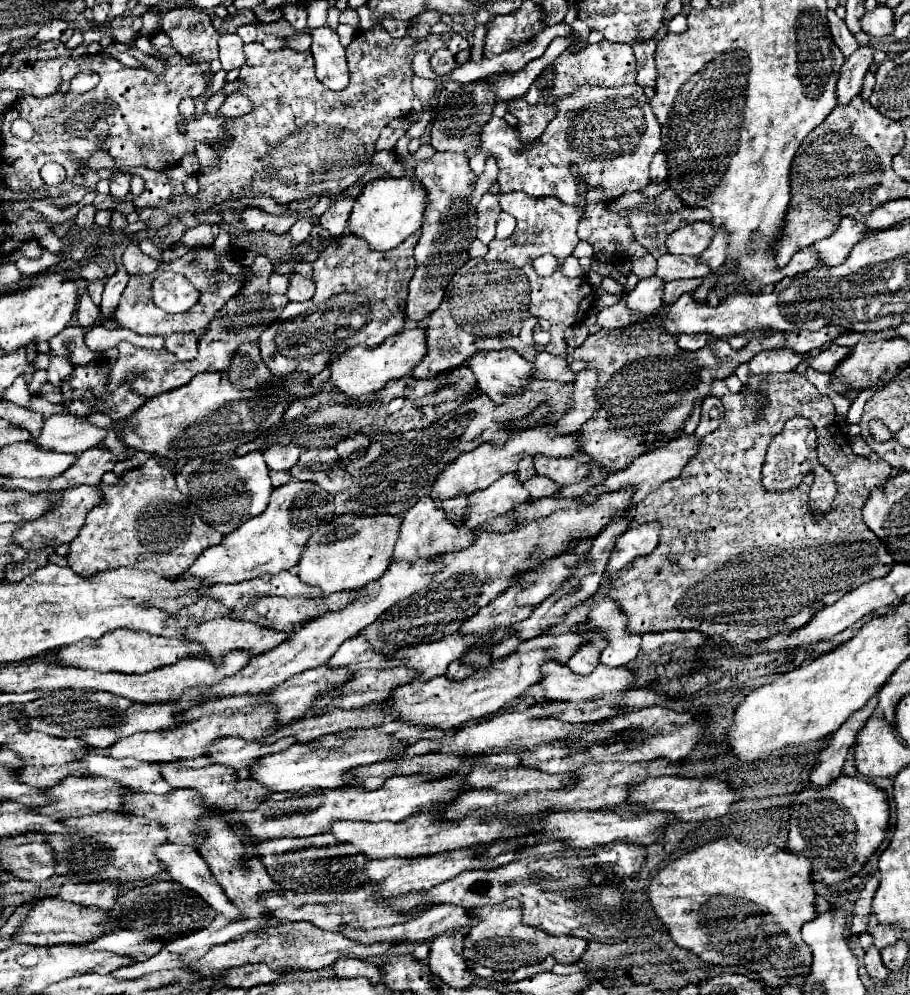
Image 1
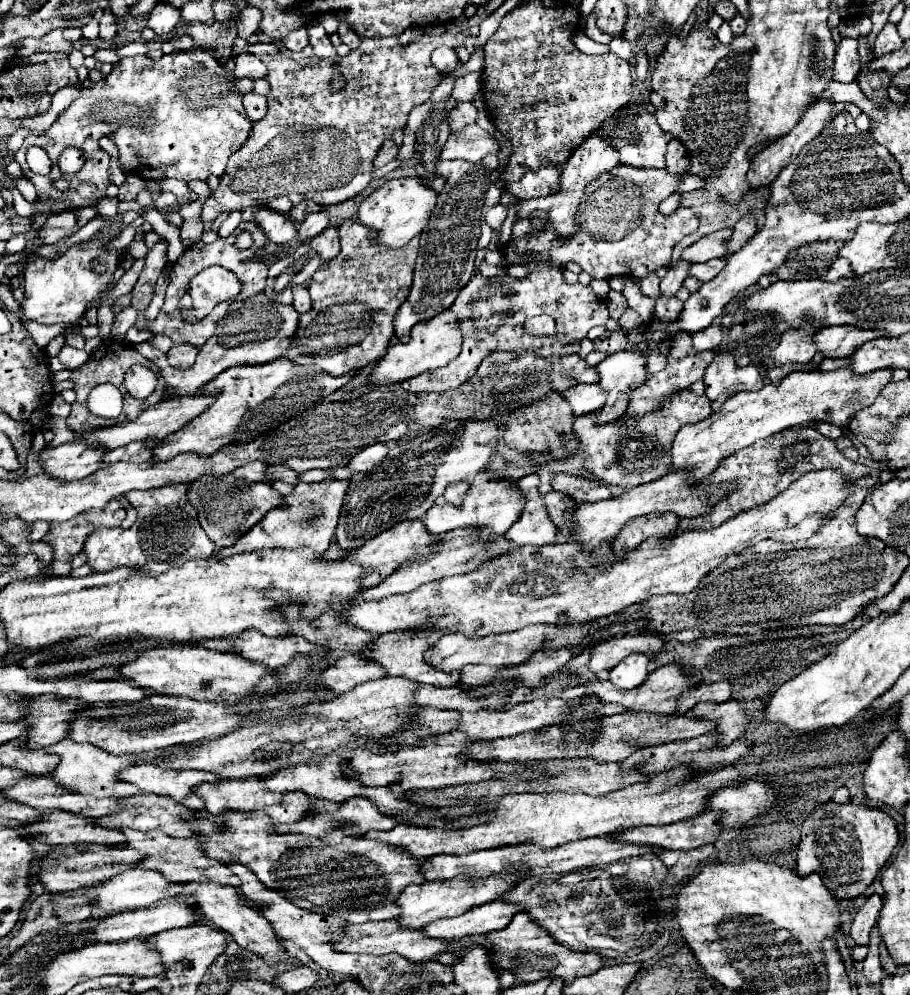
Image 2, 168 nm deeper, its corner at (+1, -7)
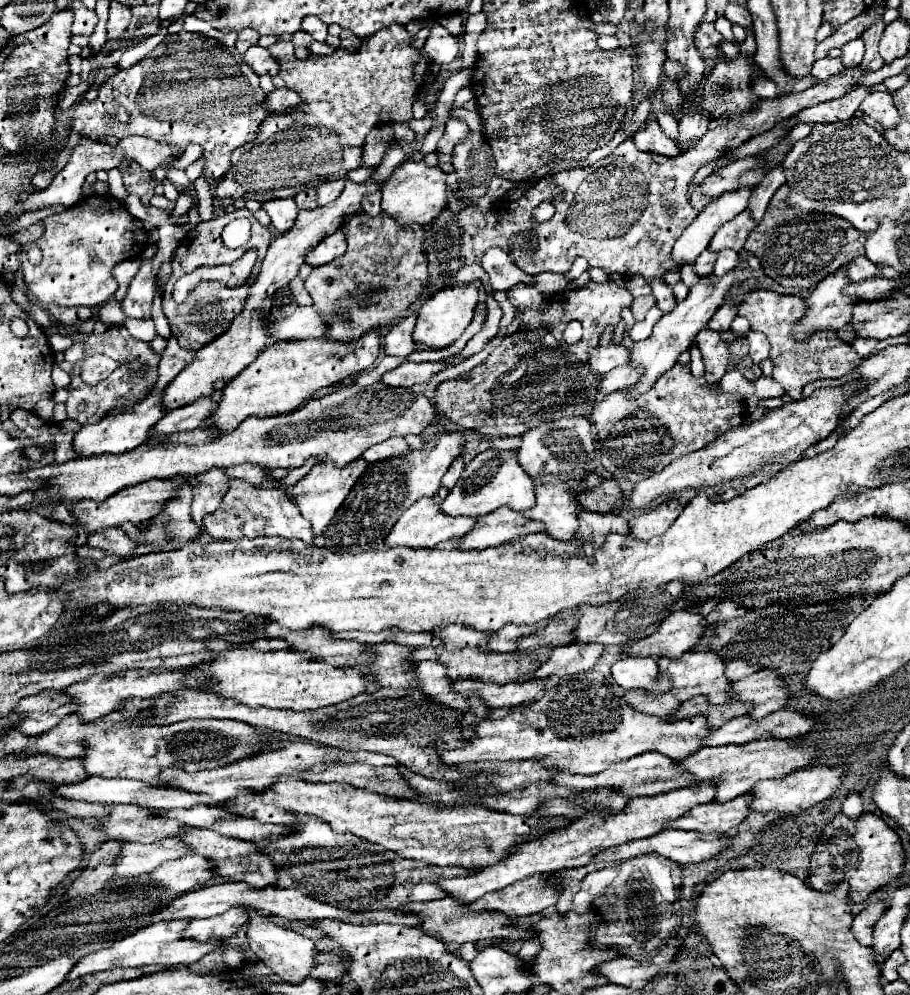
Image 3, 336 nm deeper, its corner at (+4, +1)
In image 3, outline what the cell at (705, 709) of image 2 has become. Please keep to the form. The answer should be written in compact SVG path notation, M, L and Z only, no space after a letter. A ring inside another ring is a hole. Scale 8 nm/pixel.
M756 672L748 678L736 680L730 686L730 700L738 702L752 702L752 712L748 712L748 718L764 718L776 710L780 710L786 704L788 688L782 678L778 678L774 672Z

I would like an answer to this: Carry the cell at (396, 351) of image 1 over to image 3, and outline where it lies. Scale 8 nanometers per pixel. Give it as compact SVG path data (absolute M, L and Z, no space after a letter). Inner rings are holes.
M474 284L442 288L440 292L436 292L432 298L428 298L424 302L424 306L418 312L416 328L412 334L416 348L420 348L420 344L422 344L428 350L440 350L440 348L454 344L462 336L466 326L472 322L476 304L478 304L478 288Z

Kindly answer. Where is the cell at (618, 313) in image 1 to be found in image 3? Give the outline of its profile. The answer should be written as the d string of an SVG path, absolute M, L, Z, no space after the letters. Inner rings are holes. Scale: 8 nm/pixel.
M640 296L640 298L636 298L634 302L632 302L632 314L634 314L634 318L636 318L636 322L640 322L640 320L644 320L644 316L646 316L646 312L648 312L648 308L652 308L654 306L654 296Z

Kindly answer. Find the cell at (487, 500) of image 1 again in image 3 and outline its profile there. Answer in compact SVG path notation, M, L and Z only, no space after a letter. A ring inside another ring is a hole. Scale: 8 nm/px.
M534 476L536 486L536 506L524 512L524 516L544 524L544 532L556 540L568 542L574 538L578 528L578 508L580 502L568 486L554 476Z

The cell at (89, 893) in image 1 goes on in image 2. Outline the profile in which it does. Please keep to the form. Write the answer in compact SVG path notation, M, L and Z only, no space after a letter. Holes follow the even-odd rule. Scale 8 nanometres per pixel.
M131 868L99 886L95 906L101 910L139 910L157 904L159 900L181 894L179 882L167 880L163 874L149 868Z

